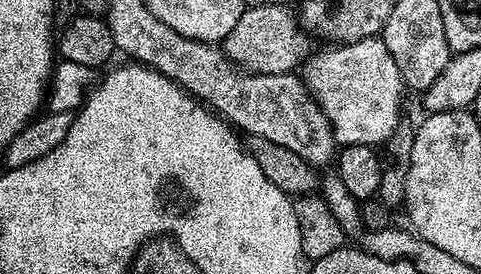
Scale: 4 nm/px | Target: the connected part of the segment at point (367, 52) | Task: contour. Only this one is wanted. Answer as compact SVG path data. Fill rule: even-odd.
M380 36L368 37L350 45L325 48L329 49L323 50L322 53L314 52L303 66L303 80L310 93L337 93L337 97L361 97L365 109L377 109L391 115L395 115L395 111L403 111L401 92L406 92L407 86L401 80L401 72L391 51L387 51Z

